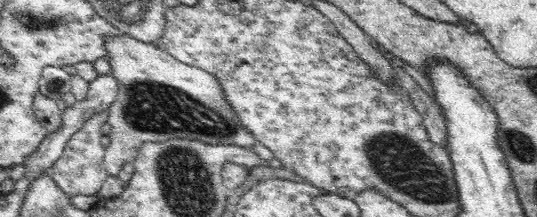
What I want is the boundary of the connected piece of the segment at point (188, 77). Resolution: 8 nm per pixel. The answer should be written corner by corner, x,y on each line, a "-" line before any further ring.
127,34
108,37
106,47
106,58
111,66
110,73
118,83
116,100
108,108
107,122
110,123
111,131
108,135
110,146
106,148
104,158
107,175
118,177
124,164
132,163
137,151
146,142
160,143
171,139
182,139
248,148
254,147
257,143
252,134
240,124
238,117
231,111
222,86
213,74
176,60
176,57
154,43
146,44
141,39

